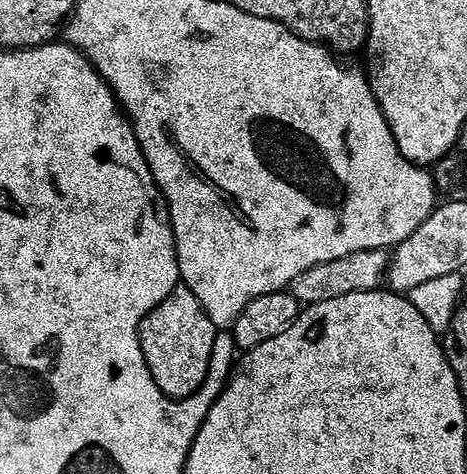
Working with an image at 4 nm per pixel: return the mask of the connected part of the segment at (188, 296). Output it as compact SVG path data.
M179 285L140 324L140 346L159 390L168 398L182 401L195 395L208 377L213 351L220 333L206 315L194 291Z

